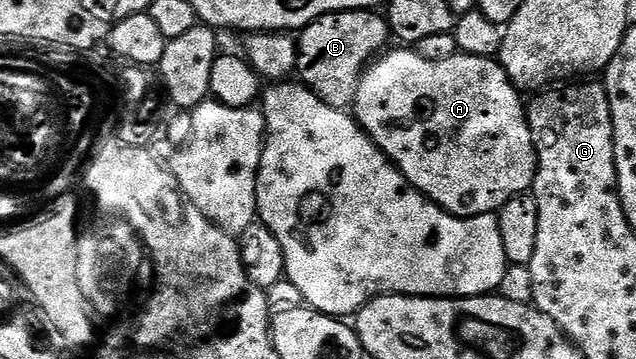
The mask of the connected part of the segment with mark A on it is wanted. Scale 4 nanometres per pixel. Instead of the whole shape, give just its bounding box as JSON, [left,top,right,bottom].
[353,48,537,217]

